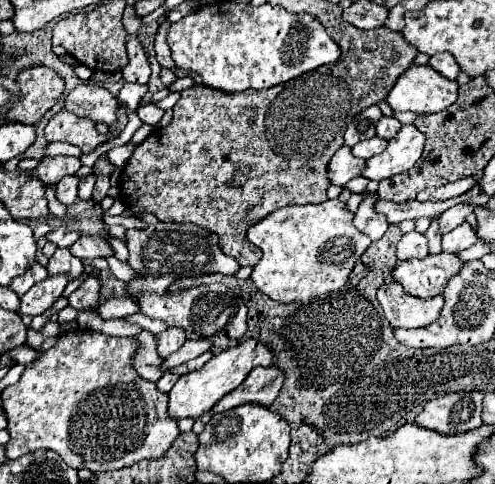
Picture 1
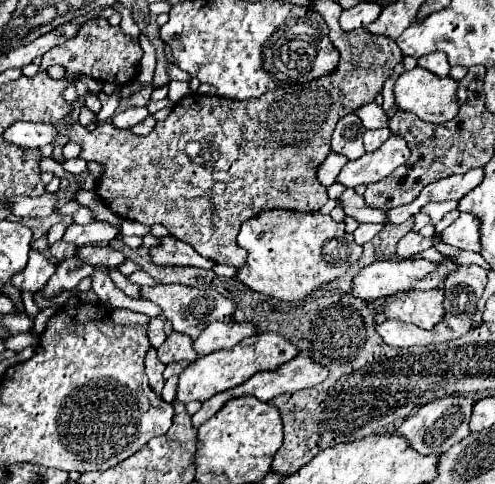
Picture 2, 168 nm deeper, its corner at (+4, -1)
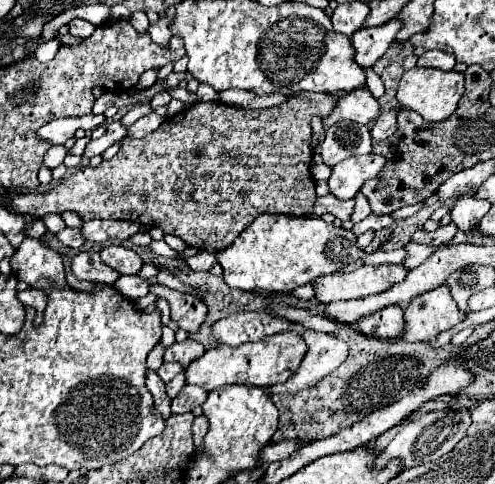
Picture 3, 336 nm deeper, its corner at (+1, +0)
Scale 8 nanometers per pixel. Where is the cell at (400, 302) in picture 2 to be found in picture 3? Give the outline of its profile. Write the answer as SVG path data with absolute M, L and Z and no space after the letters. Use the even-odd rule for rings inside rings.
M441 285L429 293L415 297L405 307L405 329L393 341L431 341L441 331L453 329L465 319L465 311L453 301L449 287Z

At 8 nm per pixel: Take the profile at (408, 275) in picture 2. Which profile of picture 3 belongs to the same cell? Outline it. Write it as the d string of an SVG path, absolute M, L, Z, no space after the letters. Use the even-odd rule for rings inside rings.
M361 265L349 273L331 273L317 277L311 285L315 287L313 299L317 303L331 301L349 301L363 299L373 293L383 293L389 287L401 283L407 275L407 269L401 265Z

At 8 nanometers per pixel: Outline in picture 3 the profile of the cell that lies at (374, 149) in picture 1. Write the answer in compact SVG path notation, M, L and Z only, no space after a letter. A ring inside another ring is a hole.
M391 109L391 111L383 111L377 117L377 121L375 121L373 129L371 129L373 141L385 141L387 137L391 137L395 133L395 129L397 129L397 113L399 113L399 109Z

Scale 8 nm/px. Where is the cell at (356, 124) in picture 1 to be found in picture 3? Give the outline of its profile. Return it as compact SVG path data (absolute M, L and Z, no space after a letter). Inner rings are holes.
M339 121L333 129L325 131L325 141L321 143L321 157L325 165L335 165L347 157L367 153L371 153L371 135L367 125Z

